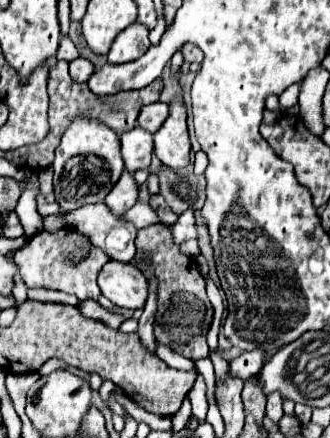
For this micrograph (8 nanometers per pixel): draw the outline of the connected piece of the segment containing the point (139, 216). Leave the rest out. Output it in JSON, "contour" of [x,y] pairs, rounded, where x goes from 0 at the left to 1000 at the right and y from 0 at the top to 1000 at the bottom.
{"contour":[[[424,459],[382,486],[382,495],[394,495],[394,509],[400,509],[412,523],[455,518],[455,514],[467,514],[467,509],[491,509],[455,468],[448,468],[448,463],[424,463]]]}

